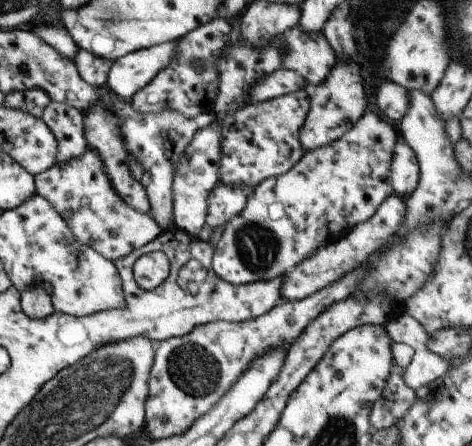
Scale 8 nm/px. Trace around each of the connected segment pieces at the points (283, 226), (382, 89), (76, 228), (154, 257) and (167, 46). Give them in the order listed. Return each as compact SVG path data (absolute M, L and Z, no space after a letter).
M365 113L343 138L304 153L303 158L288 172L264 180L252 192L243 210L224 226L220 239L214 244L211 259L213 272L234 286L285 277L326 246L327 242L342 237L359 223L367 222L394 194L389 177L397 131L397 126L389 126L375 113Z
M384 80L375 88L374 98L378 110L384 114L384 118L394 120L398 125L405 116L409 106L409 92L398 84Z
M90 146L80 158L62 162L57 168L41 172L34 178L35 193L54 207L81 244L91 246L112 262L156 240L164 231L149 214L134 210L116 194L110 178L106 176L100 154Z
M154 252L136 259L133 276L142 290L154 290L168 278L170 270L167 254Z
M178 40L128 53L112 63L106 84L120 98L130 101L174 60L176 54Z

